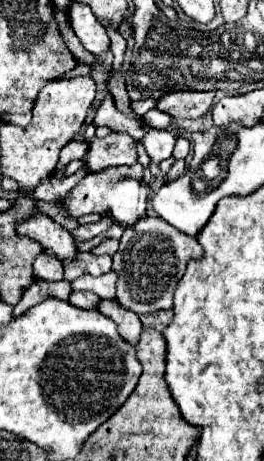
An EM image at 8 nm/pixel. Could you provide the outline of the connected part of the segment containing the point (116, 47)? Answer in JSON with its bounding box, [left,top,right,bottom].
[107,29,127,73]

